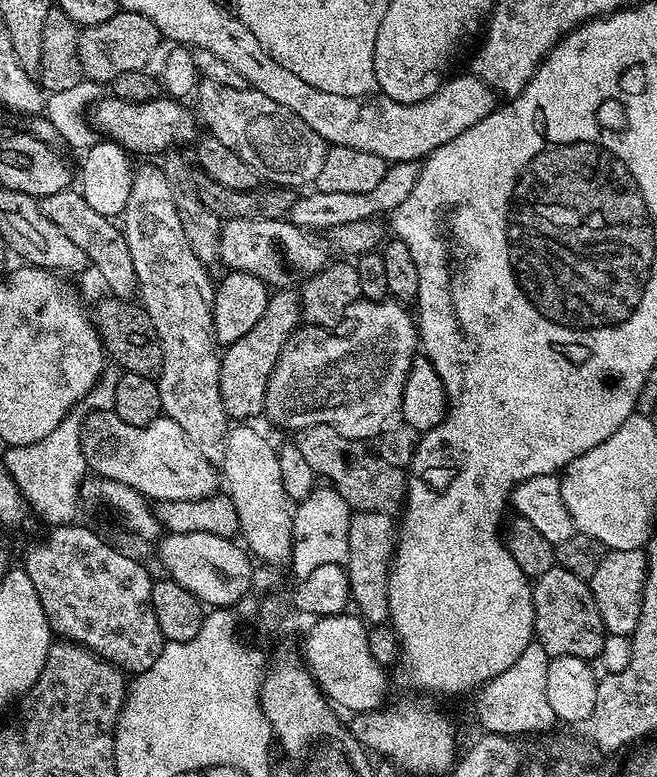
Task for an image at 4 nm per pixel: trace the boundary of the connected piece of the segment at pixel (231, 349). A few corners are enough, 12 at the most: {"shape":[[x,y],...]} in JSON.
{"shape":[[283,310],[223,349],[220,398],[233,421],[261,415],[289,335]]}

